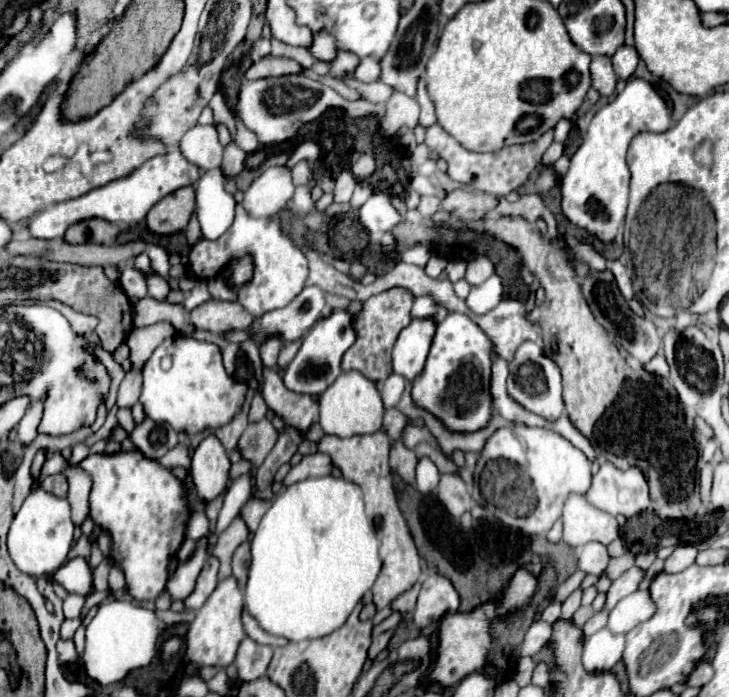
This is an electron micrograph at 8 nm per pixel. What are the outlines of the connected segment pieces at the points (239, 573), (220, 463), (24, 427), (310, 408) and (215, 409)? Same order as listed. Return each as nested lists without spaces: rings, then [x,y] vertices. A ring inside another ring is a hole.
[[[250,541],[240,543],[232,557],[232,575],[238,579],[240,587],[246,585],[246,577],[248,577],[248,557],[246,555],[250,555]]]
[[[208,435],[192,451],[192,481],[196,485],[198,497],[204,501],[216,499],[228,483],[230,461],[216,435]]]
[[[46,395],[40,397],[40,399],[36,399],[36,401],[28,407],[26,415],[24,415],[22,421],[20,421],[20,427],[18,427],[18,439],[20,439],[22,443],[26,443],[26,445],[32,443],[34,437],[36,437],[36,433],[38,433],[40,417],[42,417],[42,413],[44,413],[44,399],[46,399]]]
[[[262,367],[262,397],[276,415],[300,431],[306,431],[314,421],[318,421],[318,403],[310,399],[310,395],[286,389],[282,377],[268,367]]]
[[[164,339],[144,365],[140,403],[154,421],[166,421],[176,431],[198,433],[226,425],[242,407],[248,387],[226,373],[218,345],[198,339]]]

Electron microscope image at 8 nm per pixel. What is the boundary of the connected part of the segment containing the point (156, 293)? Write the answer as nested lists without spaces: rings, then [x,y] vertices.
[[[154,273],[144,275],[144,279],[146,279],[146,285],[148,285],[148,295],[154,297],[154,299],[158,299],[158,301],[164,301],[166,295],[168,295],[168,291],[170,291],[168,289],[168,281],[162,279],[162,277],[158,277],[158,275],[154,275]]]

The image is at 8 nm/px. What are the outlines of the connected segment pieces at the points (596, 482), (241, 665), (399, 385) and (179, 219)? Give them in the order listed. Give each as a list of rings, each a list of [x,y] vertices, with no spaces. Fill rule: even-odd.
[[[602,463],[592,477],[592,485],[586,493],[588,503],[610,513],[632,517],[648,509],[648,487],[642,471],[630,467],[626,471],[616,469],[612,463]]]
[[[244,637],[234,661],[238,667],[238,679],[254,681],[258,677],[264,677],[272,659],[272,651],[274,651],[272,647],[260,645],[250,637]]]
[[[398,373],[388,375],[388,379],[384,381],[382,391],[380,391],[386,409],[394,407],[394,405],[400,401],[400,397],[402,397],[402,393],[404,393],[404,385],[406,385],[406,379],[404,379],[402,375],[398,375]]]
[[[194,187],[178,189],[176,193],[170,193],[162,201],[158,201],[148,211],[148,229],[160,235],[170,235],[180,229],[184,229],[194,213],[196,197]]]

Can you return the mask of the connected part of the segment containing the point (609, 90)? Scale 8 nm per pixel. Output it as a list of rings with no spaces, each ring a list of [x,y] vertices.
[[[592,57],[590,65],[590,77],[592,77],[592,87],[600,95],[612,95],[616,89],[616,73],[612,69],[610,57]]]

